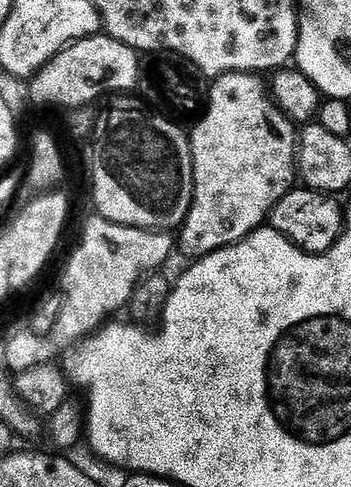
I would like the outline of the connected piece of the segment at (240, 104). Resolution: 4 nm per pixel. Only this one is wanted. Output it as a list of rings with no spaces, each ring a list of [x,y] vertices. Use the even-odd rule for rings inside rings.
[[[227,72],[209,85],[206,116],[189,133],[194,163],[194,201],[180,229],[180,252],[189,258],[211,256],[221,248],[239,244],[271,219],[275,206],[296,184],[299,129],[279,108],[261,75],[252,72]]]

